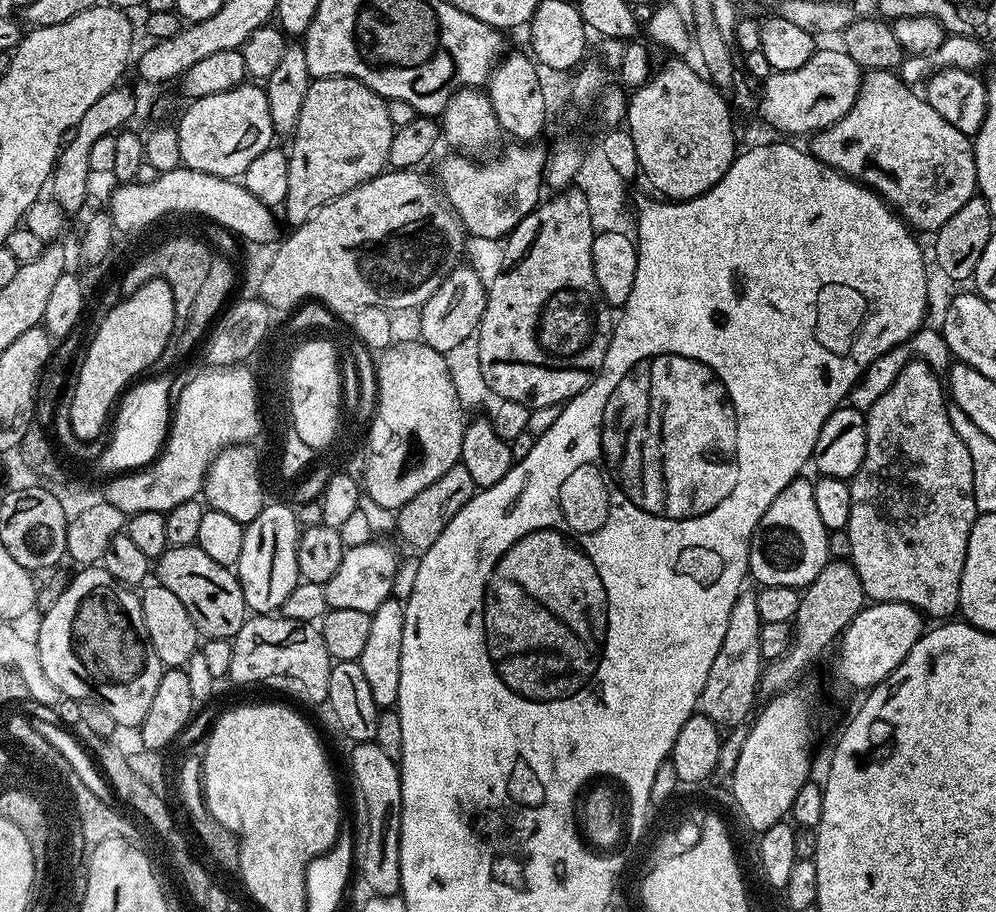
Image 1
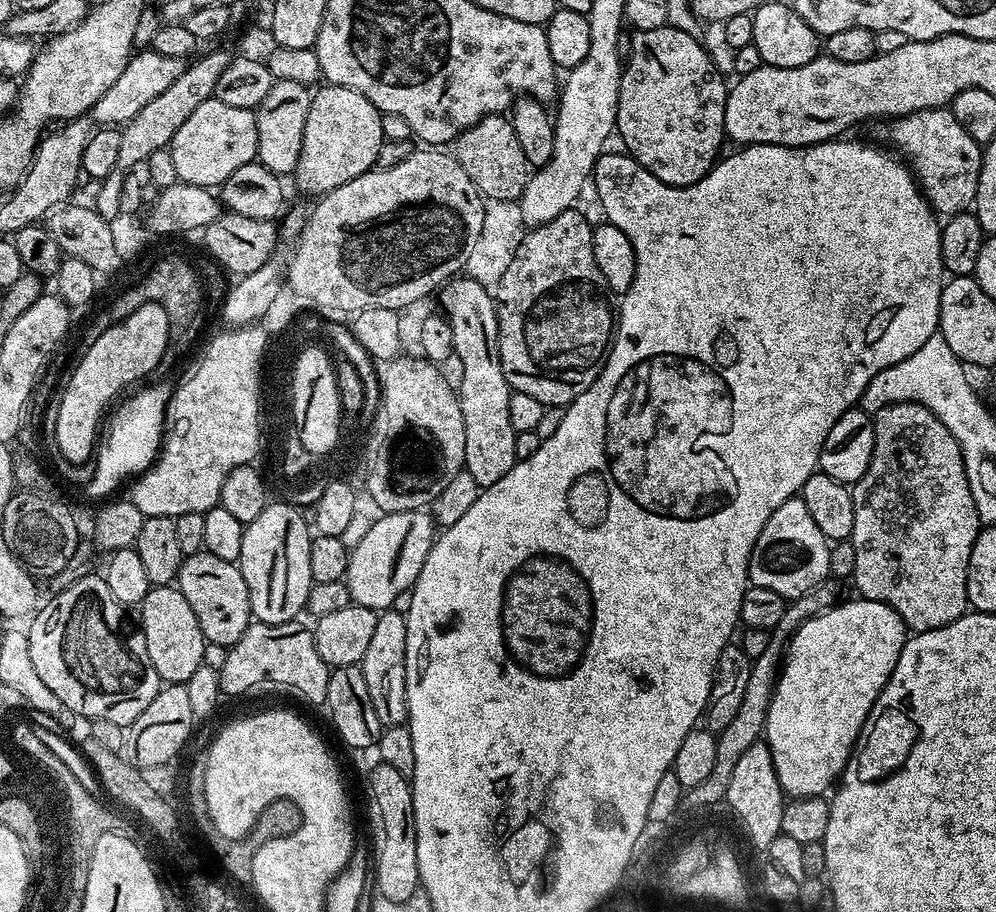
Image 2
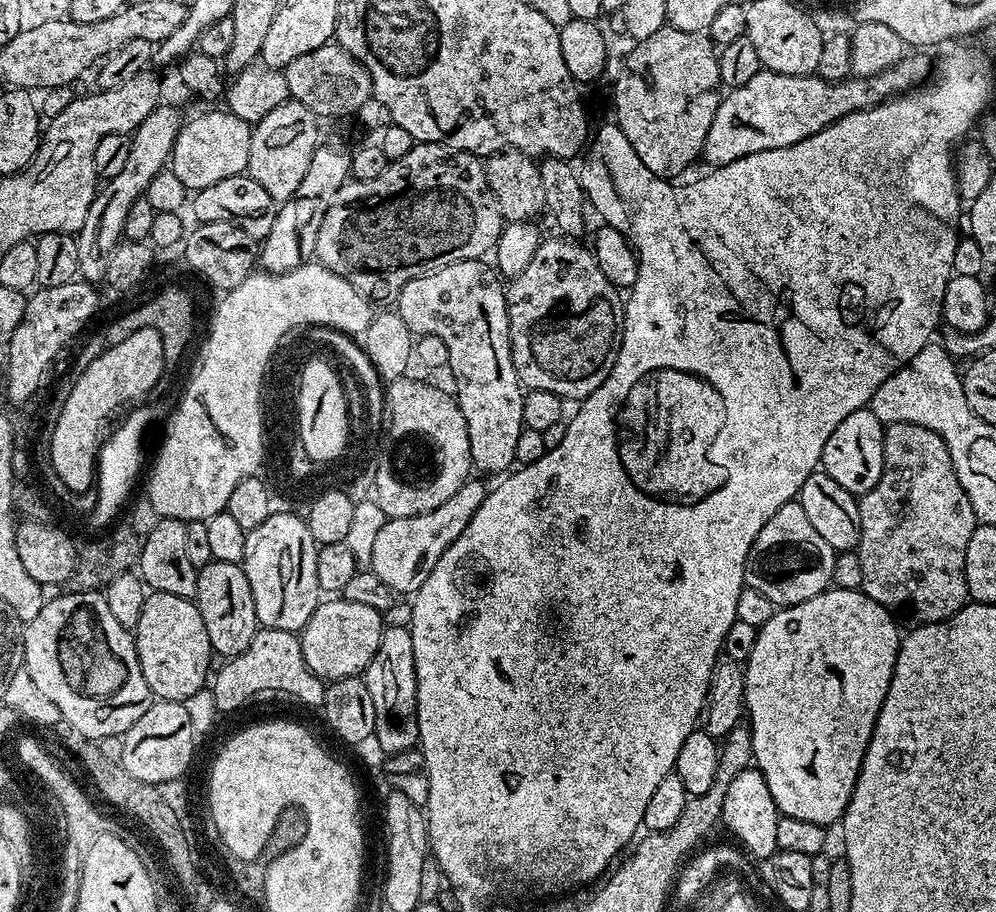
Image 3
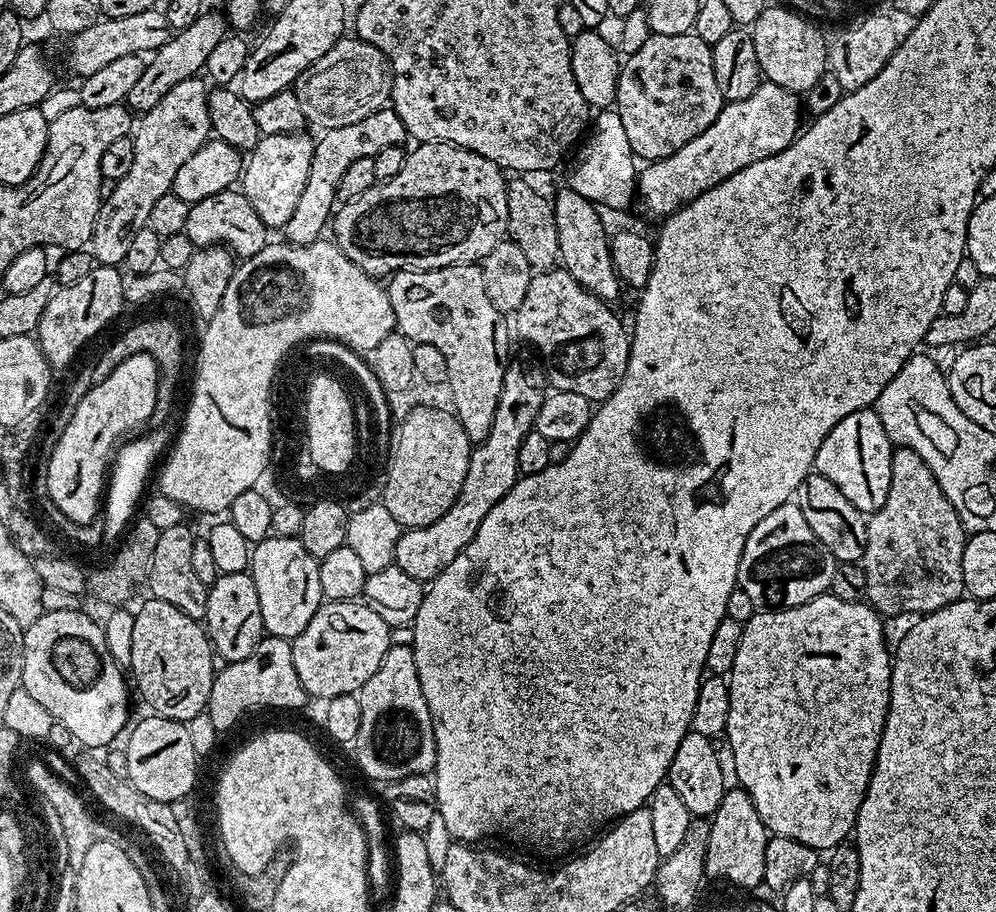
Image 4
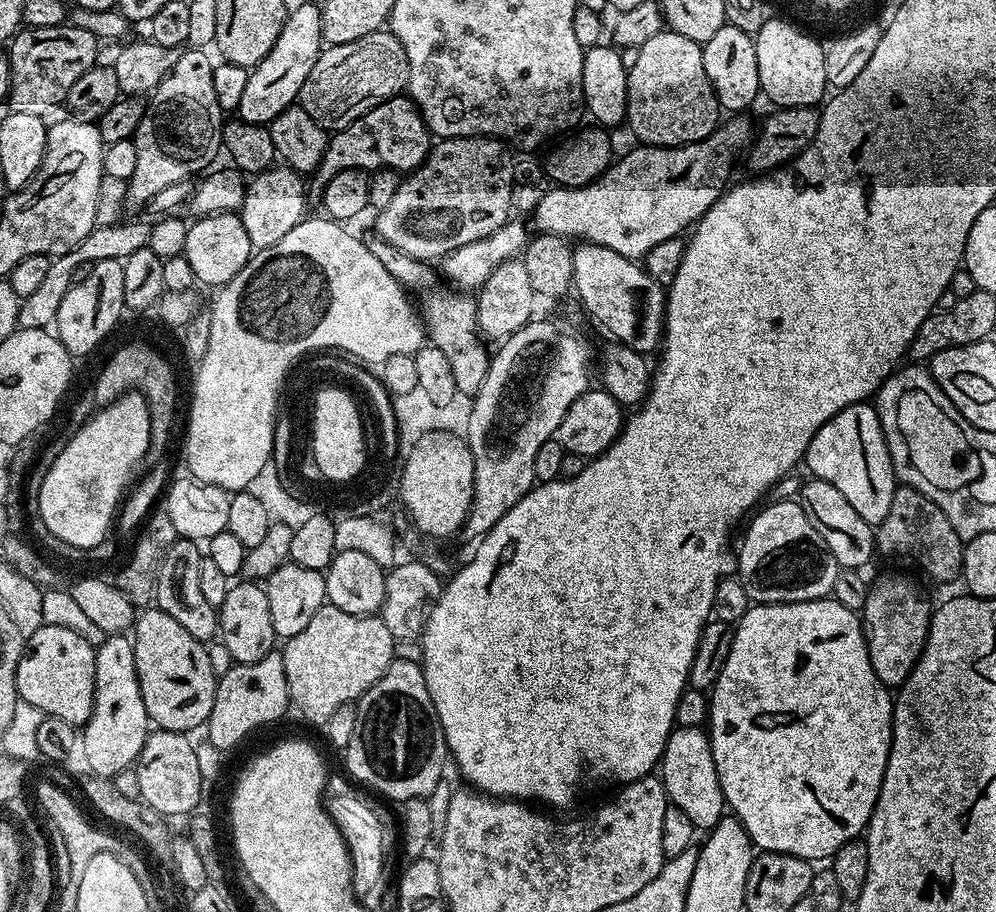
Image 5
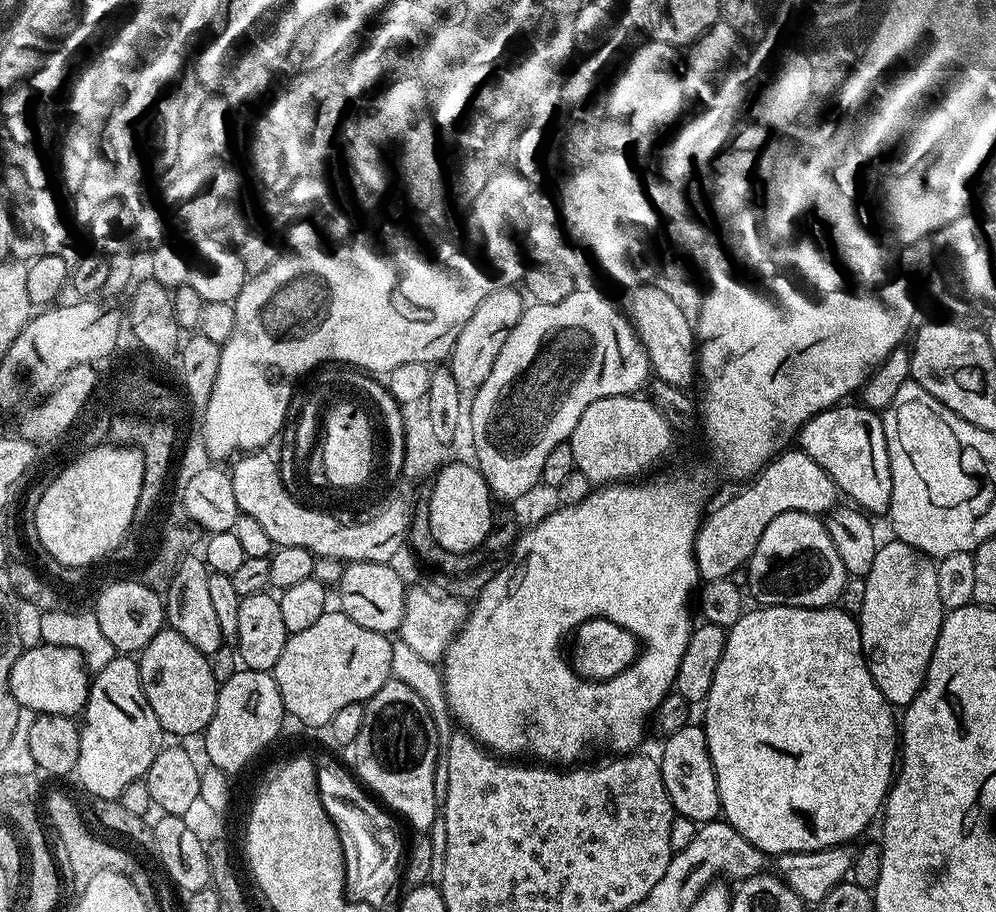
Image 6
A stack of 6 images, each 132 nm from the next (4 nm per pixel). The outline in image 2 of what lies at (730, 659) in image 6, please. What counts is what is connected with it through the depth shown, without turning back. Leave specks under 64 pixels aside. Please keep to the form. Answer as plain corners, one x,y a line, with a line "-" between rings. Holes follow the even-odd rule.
855,599
845,604
833,603
825,612
819,612
802,625
789,640
776,677
763,739
772,752
780,789
792,798
824,796
827,788
831,789
839,781
866,718
904,649
906,629
901,616
882,602

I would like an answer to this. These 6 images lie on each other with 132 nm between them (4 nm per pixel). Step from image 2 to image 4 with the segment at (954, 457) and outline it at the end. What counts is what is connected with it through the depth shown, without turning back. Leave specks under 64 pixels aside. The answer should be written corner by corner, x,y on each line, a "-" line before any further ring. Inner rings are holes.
897,447
890,466
890,494
877,512
867,517
866,546
858,563
866,574
866,600
881,617
900,616
903,612
927,614
942,610
965,595
962,578
962,554
966,529
954,510
950,498
942,494
942,486
934,478
930,466
909,448

